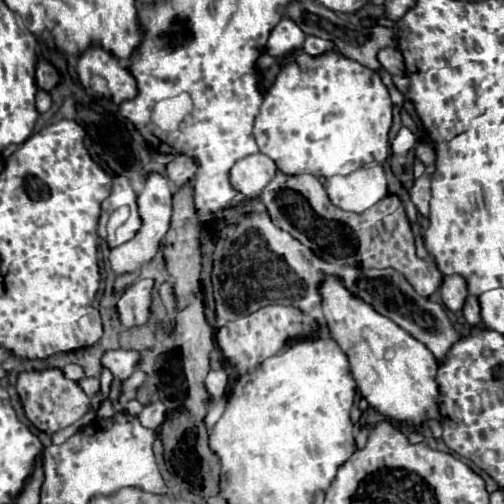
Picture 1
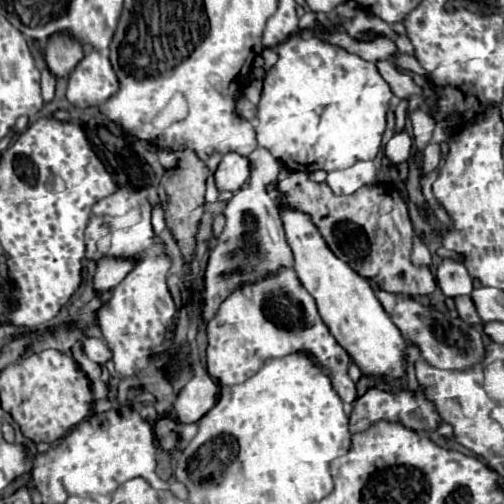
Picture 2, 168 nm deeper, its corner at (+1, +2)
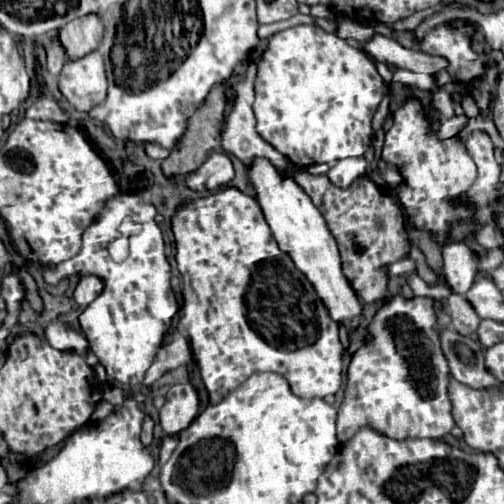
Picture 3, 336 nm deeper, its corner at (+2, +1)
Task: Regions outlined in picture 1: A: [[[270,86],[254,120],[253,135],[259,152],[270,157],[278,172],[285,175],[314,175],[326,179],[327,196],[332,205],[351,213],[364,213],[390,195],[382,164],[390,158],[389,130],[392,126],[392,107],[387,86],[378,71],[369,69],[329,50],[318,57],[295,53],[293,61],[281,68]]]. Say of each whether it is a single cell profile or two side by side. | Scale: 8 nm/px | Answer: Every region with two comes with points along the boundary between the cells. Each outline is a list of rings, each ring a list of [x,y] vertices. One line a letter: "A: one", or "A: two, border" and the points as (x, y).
A: two, border (381, 164), (370, 163), (357, 168), (353, 172), (343, 175), (334, 174), (326, 179)

